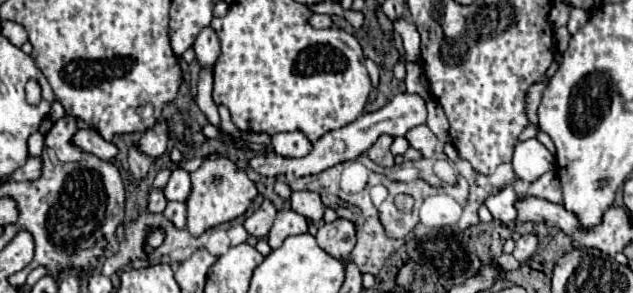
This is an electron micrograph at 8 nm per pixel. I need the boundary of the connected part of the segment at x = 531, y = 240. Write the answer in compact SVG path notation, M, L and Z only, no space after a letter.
M526 233L526 235L522 235L522 237L516 241L516 249L514 249L512 255L514 255L518 261L526 261L528 257L534 255L538 243L540 243L540 239L538 239L536 233Z

